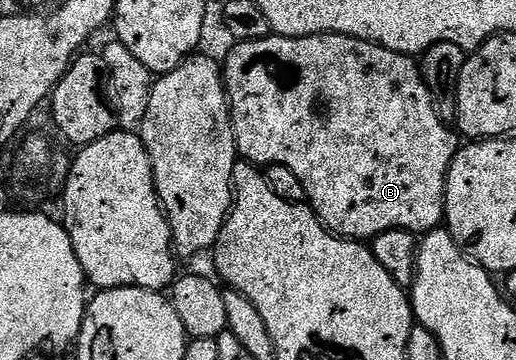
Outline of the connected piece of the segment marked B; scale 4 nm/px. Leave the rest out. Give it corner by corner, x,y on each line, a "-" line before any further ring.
271,33
262,39
235,42
233,46
226,63
224,59
224,78
226,96
230,98
232,129
239,156
245,162
262,169
272,165
284,165
284,169
292,169
292,173
296,173
296,178
300,180
300,185
304,185
306,203
317,213
318,220
328,231
342,236
343,239
373,241
377,235
388,229
425,233
443,226
446,217
446,178
458,152
460,139
455,128
438,115
438,109
422,76
421,66
411,56
401,55
392,49
384,49
375,43
347,35
309,35
301,39

